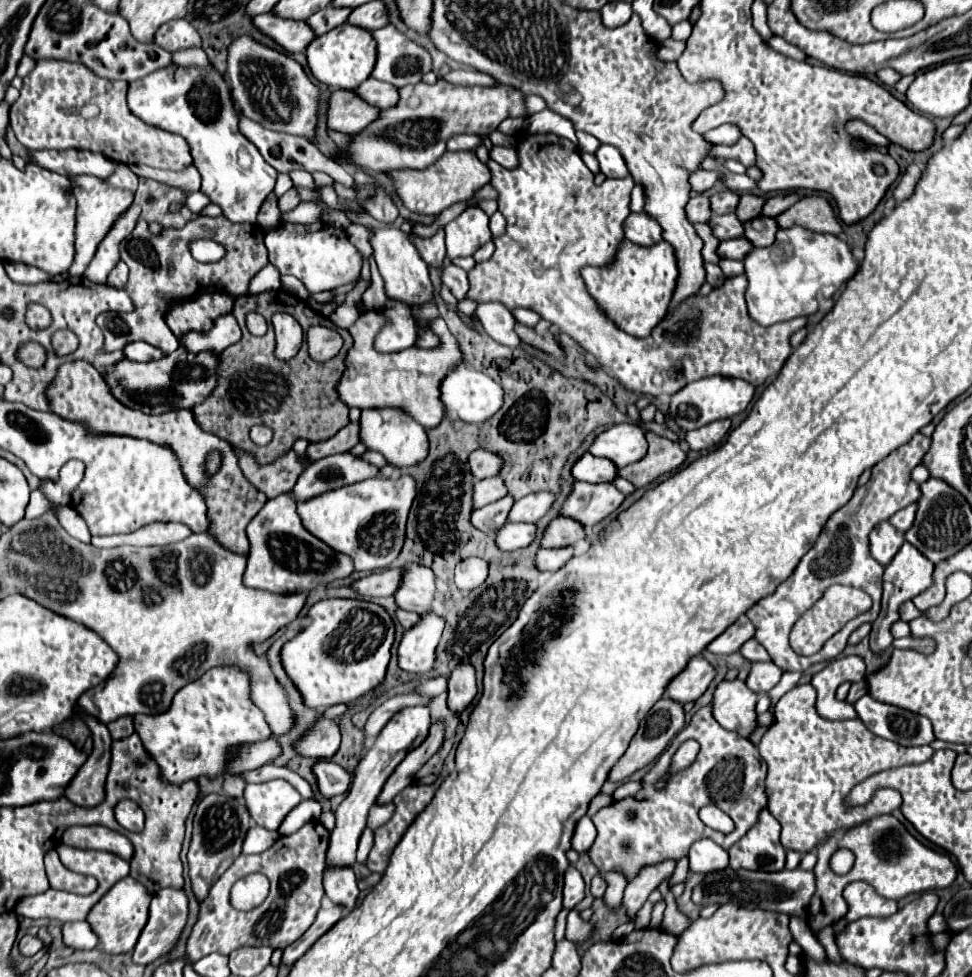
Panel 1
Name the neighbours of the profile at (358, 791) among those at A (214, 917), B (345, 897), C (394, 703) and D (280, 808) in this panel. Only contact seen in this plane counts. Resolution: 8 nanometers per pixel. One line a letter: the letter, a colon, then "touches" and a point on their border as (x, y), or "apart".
A: touches (326, 849)
B: touches (338, 867)
C: touches (392, 716)
D: apart

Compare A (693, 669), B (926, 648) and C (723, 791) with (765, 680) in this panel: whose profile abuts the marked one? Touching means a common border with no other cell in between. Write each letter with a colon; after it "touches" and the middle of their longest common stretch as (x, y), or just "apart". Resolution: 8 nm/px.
A: apart
B: apart
C: apart

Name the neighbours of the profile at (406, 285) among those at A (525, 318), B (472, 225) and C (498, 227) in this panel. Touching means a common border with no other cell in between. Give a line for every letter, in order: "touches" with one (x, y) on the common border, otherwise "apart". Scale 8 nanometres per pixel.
A: apart
B: apart
C: apart

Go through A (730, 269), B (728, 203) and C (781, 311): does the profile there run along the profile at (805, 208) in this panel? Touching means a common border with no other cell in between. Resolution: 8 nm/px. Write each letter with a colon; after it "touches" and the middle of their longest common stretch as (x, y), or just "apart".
A: apart
B: apart
C: touches (812, 229)

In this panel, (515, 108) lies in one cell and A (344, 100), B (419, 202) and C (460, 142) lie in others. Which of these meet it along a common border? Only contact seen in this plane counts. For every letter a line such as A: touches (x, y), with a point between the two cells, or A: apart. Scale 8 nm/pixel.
A: touches (368, 124)
B: touches (418, 169)
C: touches (460, 134)

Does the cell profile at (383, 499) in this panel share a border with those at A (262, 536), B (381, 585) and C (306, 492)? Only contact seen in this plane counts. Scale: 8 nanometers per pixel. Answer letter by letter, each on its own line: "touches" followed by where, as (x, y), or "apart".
A: touches (321, 539)
B: touches (381, 569)
C: touches (337, 487)

